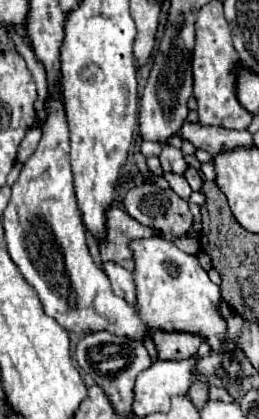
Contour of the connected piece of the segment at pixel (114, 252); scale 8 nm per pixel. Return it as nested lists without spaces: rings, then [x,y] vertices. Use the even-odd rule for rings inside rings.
[[[118,206],[108,208],[106,212],[106,232],[108,240],[100,244],[100,254],[104,262],[116,262],[128,272],[134,272],[134,258],[130,250],[130,242],[138,238],[152,238],[152,236],[162,236],[162,232],[152,230],[148,226],[142,226],[136,222],[128,212],[124,212]]]

